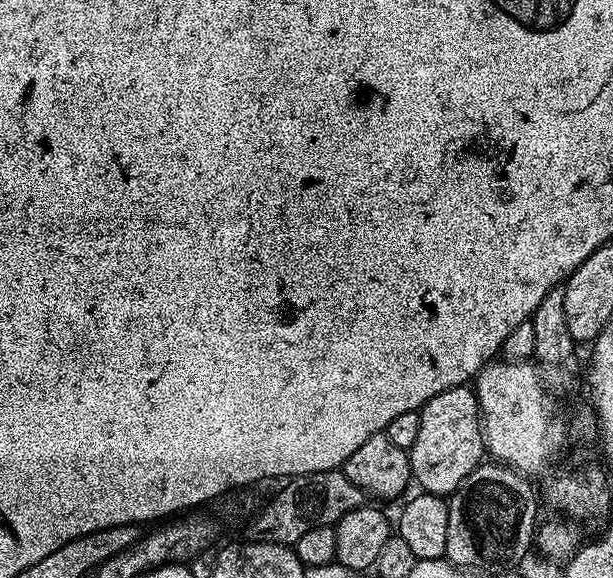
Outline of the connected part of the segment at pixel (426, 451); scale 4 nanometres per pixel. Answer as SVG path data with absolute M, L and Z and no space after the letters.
M460 386L450 388L433 398L429 398L422 408L418 409L420 426L417 429L417 440L409 450L411 458L411 474L414 483L422 491L430 492L432 496L450 497L467 480L469 474L480 467L485 452L481 447L481 417L479 406L473 399L470 387Z

